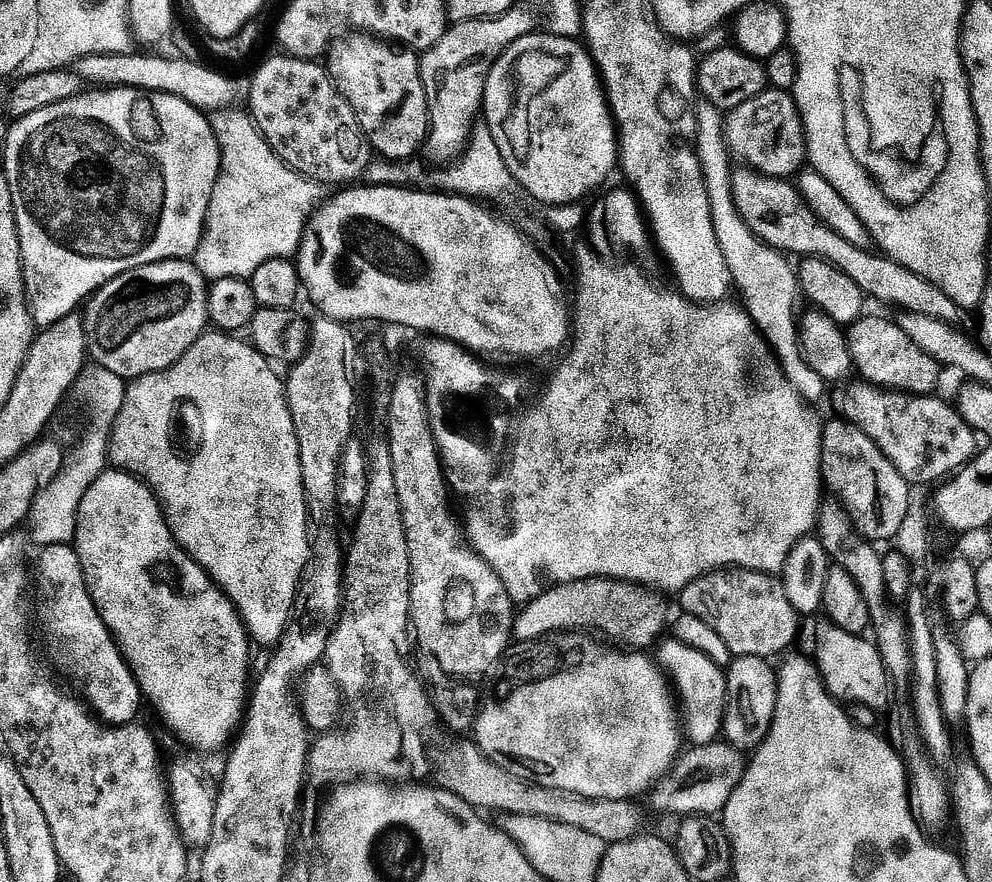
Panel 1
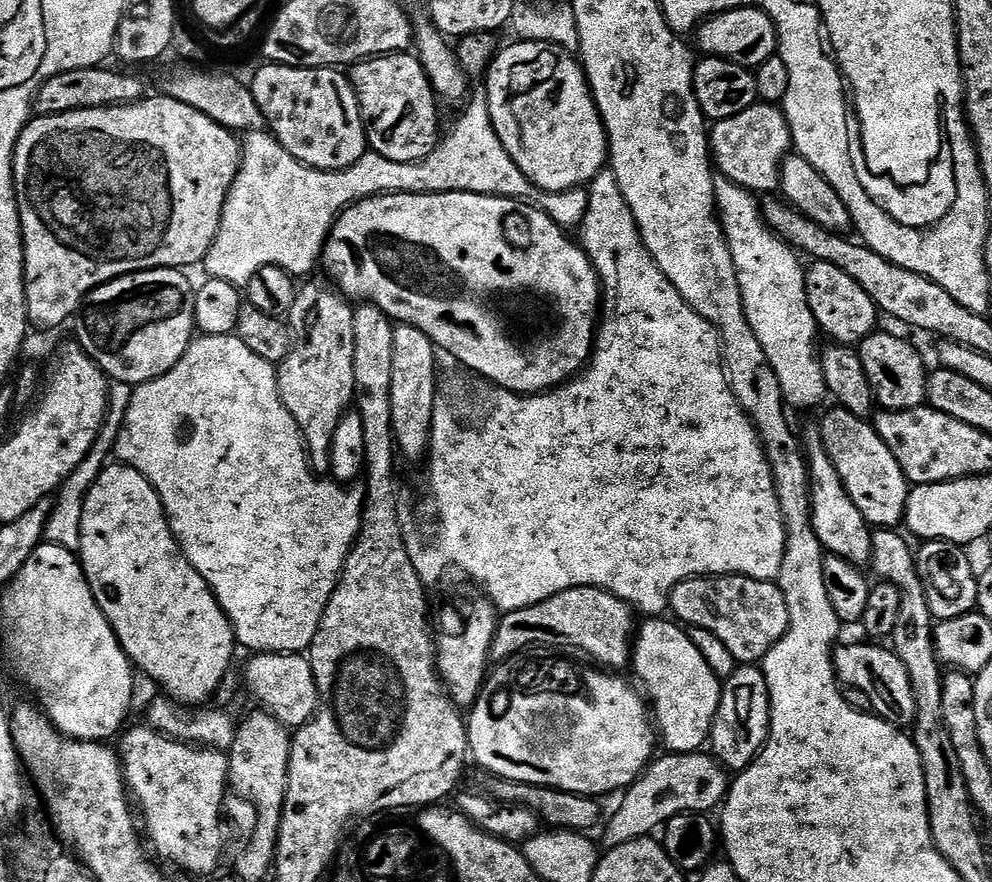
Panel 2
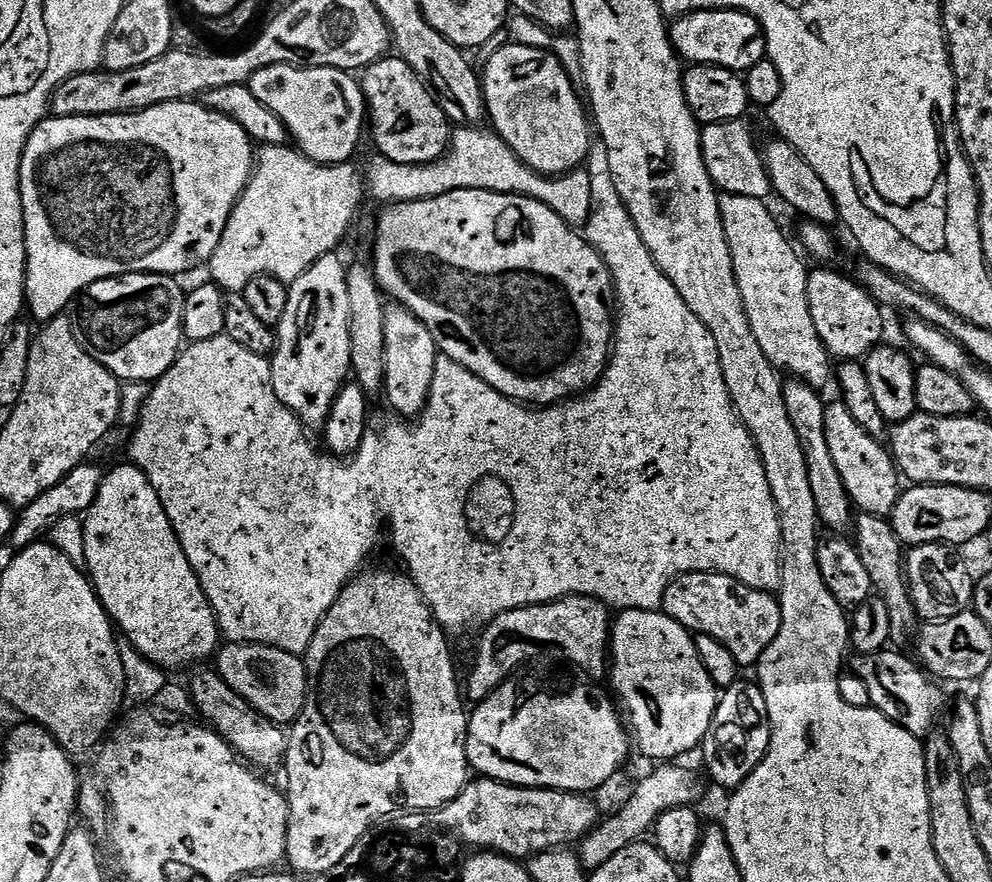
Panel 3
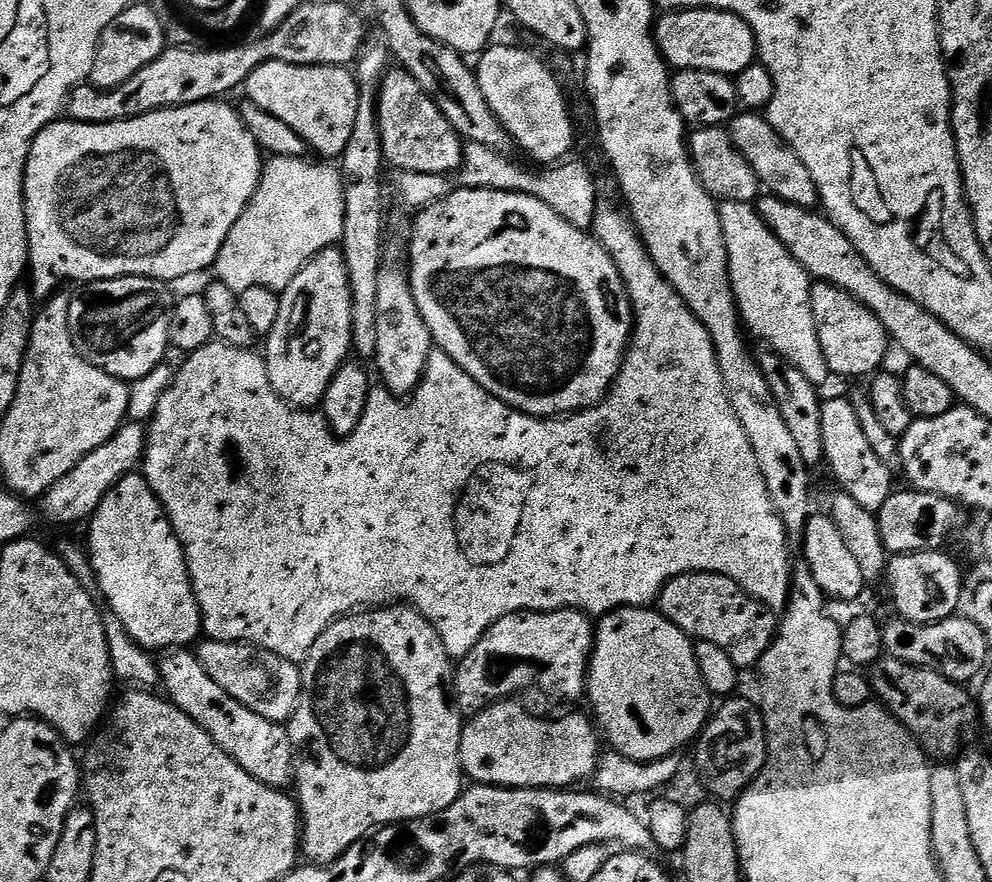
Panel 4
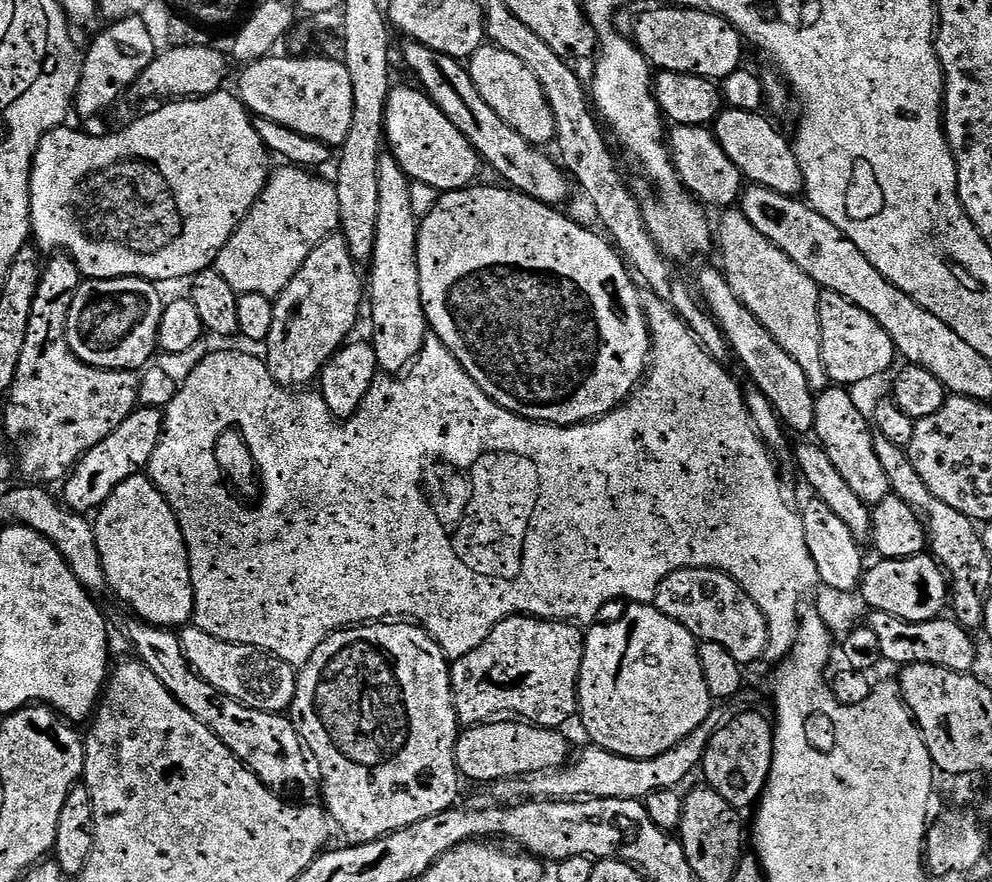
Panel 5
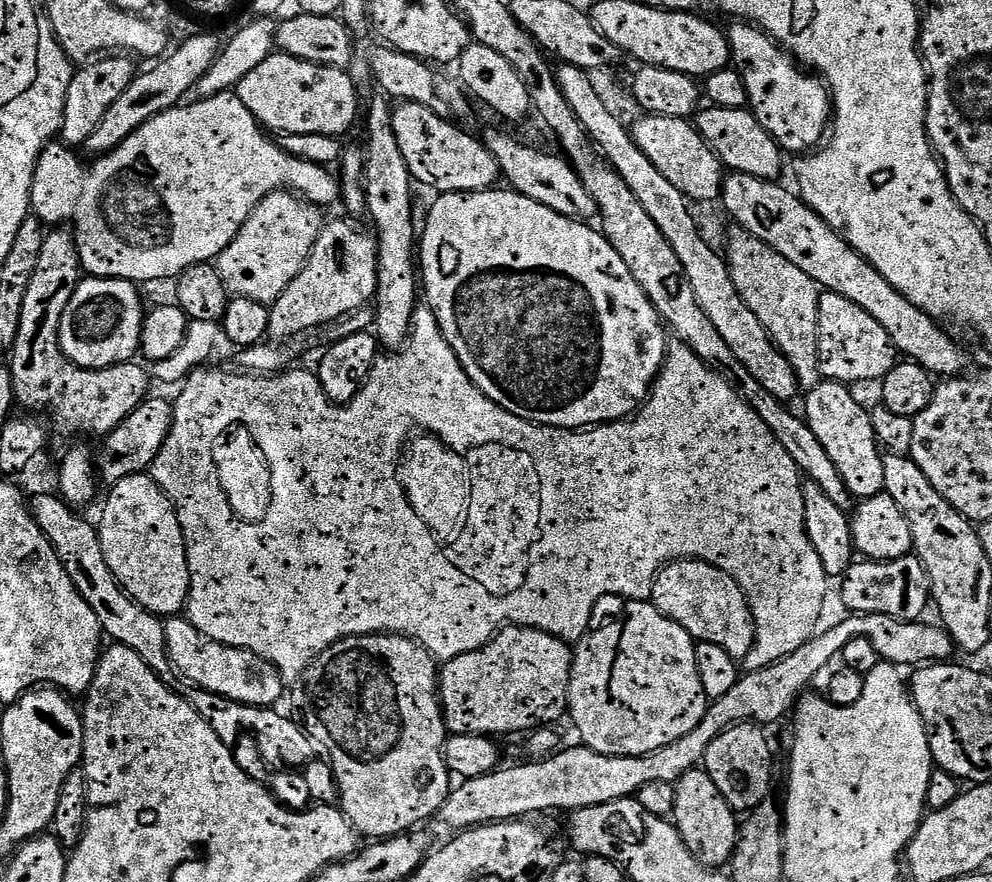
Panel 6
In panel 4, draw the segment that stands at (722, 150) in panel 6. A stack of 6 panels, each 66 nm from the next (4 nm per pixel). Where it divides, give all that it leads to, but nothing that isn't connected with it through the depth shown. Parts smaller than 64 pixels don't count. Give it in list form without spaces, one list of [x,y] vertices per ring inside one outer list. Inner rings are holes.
[[[742,112],[729,121],[728,133],[732,144],[743,154],[761,185],[771,195],[798,207],[815,209],[819,205],[819,192],[809,170],[802,165],[783,135],[762,117],[757,113]]]

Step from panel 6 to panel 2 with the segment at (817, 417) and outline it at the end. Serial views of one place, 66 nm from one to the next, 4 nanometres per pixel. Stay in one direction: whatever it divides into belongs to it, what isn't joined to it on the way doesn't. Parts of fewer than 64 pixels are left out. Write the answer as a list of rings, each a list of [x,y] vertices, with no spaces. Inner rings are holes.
[[[839,406],[818,421],[820,437],[826,446],[826,454],[834,462],[842,482],[854,498],[854,506],[862,510],[862,518],[876,528],[896,528],[903,521],[910,485],[900,469],[900,463],[890,454],[890,446],[882,442],[875,427],[865,417],[855,416]]]

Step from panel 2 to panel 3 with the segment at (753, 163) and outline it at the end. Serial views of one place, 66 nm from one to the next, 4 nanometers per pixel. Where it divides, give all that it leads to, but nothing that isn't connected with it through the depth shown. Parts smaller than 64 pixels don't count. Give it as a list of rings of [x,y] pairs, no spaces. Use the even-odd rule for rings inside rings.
[[[731,120],[703,125],[700,149],[712,183],[721,193],[742,194],[742,198],[758,198],[763,201],[767,201],[773,195],[761,145],[756,145],[756,136],[748,122]]]

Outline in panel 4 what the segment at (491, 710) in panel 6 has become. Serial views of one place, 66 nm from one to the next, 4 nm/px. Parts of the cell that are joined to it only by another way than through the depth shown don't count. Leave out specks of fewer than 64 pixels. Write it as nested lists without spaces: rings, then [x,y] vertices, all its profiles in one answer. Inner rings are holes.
[[[563,608],[557,612],[511,612],[509,616],[503,616],[493,622],[493,624],[486,629],[482,634],[482,638],[474,646],[474,650],[470,650],[459,661],[460,664],[455,665],[454,675],[450,680],[450,692],[454,697],[454,704],[461,713],[475,714],[483,712],[489,704],[495,704],[497,700],[506,700],[509,698],[519,697],[519,692],[528,692],[531,688],[537,688],[544,696],[557,696],[560,700],[576,700],[585,695],[586,692],[586,677],[588,675],[588,662],[592,658],[592,646],[596,643],[596,629],[594,627],[593,617],[588,613],[579,611],[574,608]]]

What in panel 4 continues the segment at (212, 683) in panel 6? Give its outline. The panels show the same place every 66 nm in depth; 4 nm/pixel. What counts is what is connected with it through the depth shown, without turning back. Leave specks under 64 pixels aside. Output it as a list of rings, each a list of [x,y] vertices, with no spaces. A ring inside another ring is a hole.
[[[205,639],[199,645],[198,655],[202,670],[206,670],[206,674],[210,674],[210,678],[214,678],[214,682],[230,694],[230,698],[276,724],[292,719],[300,701],[300,691],[304,688],[300,680],[301,665],[297,661],[282,658],[265,648],[257,648],[255,644],[230,640]]]

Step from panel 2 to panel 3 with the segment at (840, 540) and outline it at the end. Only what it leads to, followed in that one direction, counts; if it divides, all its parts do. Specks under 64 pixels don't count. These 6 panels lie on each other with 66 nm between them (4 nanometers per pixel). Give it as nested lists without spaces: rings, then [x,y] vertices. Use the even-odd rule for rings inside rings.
[[[795,378],[784,384],[784,401],[786,414],[790,414],[790,422],[794,422],[794,434],[798,434],[798,442],[802,442],[802,454],[806,454],[806,470],[810,474],[810,491],[814,494],[814,506],[818,506],[820,523],[829,533],[844,534],[853,527],[854,505],[846,486],[842,482],[842,474],[838,474],[838,466],[834,466],[834,458],[830,458],[830,446],[826,446],[826,414],[825,401],[820,401],[821,393],[809,384]]]

